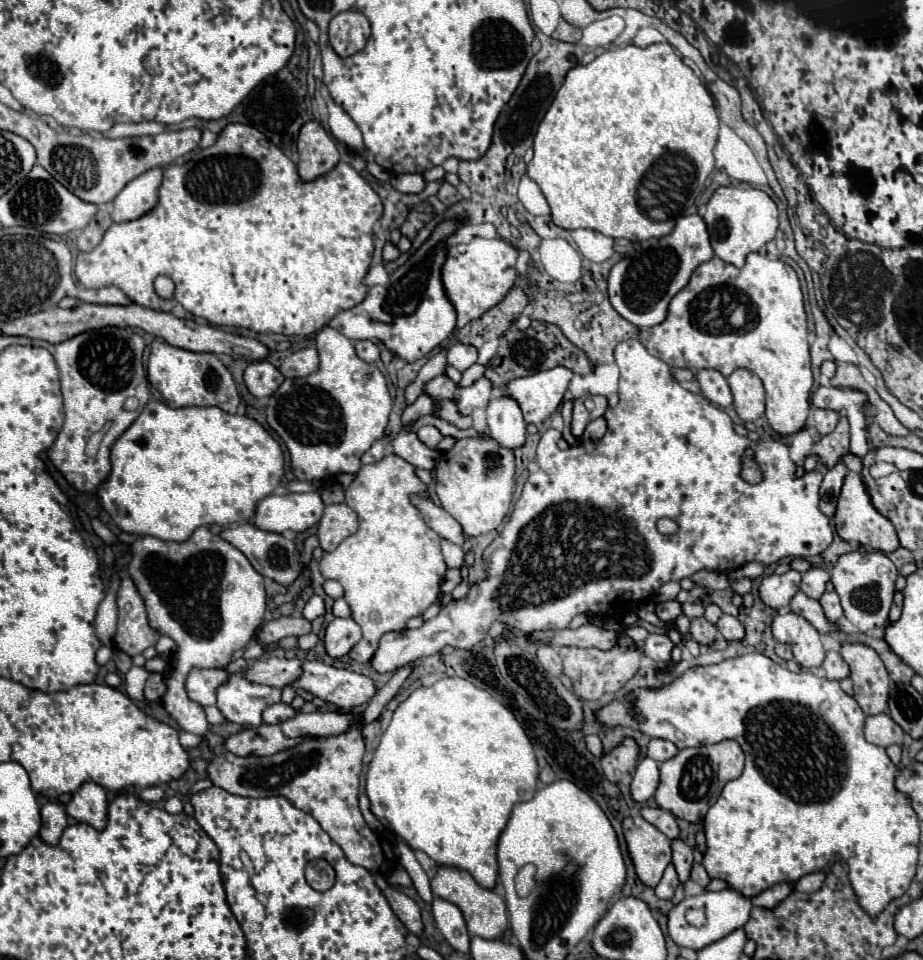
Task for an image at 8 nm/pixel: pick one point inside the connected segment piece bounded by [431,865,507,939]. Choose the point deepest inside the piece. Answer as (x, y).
(485, 912)

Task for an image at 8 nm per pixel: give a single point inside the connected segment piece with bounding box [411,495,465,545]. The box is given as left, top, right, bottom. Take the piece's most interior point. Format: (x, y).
(436, 517)

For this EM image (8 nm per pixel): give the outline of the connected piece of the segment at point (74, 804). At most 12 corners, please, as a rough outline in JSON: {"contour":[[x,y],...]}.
{"contour":[[85,783],[67,815],[97,831],[107,825],[107,795]]}

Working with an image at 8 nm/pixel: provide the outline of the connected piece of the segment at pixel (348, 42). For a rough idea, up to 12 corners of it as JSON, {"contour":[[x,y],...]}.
{"contour":[[343,11],[329,23],[329,43],[339,57],[361,51],[369,21]]}

